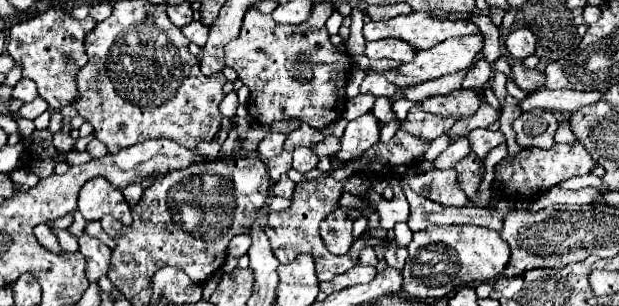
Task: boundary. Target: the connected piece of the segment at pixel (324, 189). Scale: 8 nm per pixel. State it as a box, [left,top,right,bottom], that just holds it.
[265,173,387,281]

